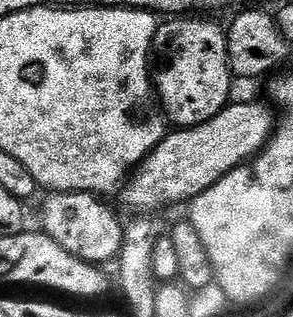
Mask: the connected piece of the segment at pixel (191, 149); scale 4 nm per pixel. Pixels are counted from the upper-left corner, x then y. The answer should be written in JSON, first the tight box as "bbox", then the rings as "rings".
{"bbox":[122,102,277,214],"rings":[[[236,102],[228,103],[227,107],[222,108],[220,112],[212,118],[207,124],[199,124],[195,128],[185,128],[182,130],[172,131],[165,139],[159,143],[155,151],[143,161],[141,167],[126,181],[125,187],[122,189],[123,200],[132,208],[135,214],[155,214],[160,210],[158,208],[163,208],[166,204],[179,204],[184,200],[184,202],[190,202],[194,199],[199,192],[205,191],[209,186],[213,186],[220,180],[223,176],[227,175],[228,172],[233,171],[234,168],[238,168],[240,164],[250,161],[252,158],[259,155],[264,148],[267,147],[268,140],[271,139],[273,135],[273,129],[276,127],[277,120],[276,117],[271,117],[271,112],[263,104],[235,104]]]}

